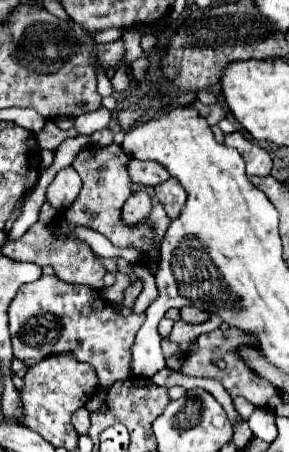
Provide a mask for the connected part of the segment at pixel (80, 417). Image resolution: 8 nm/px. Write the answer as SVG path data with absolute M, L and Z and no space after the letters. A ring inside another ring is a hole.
M80 408L72 414L72 424L74 424L78 434L88 434L88 430L90 430L90 418L88 416L90 414L88 414L86 408Z

